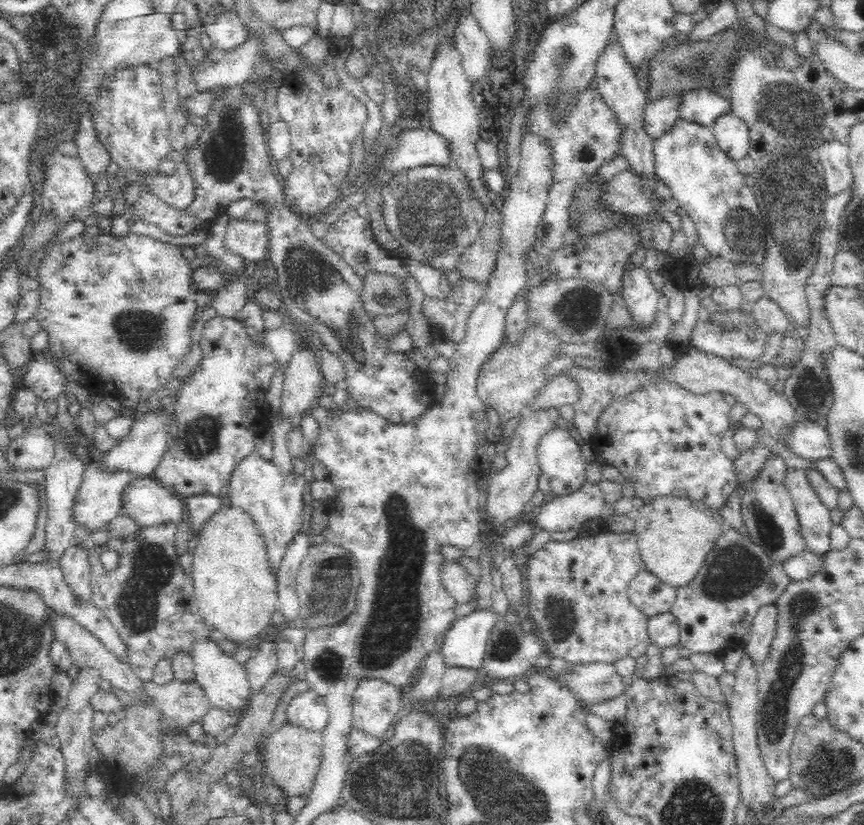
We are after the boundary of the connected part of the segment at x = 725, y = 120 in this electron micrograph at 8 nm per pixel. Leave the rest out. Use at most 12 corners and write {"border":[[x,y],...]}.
{"border":[[732,112],[711,126],[720,148],[740,160],[751,146],[750,127]]}

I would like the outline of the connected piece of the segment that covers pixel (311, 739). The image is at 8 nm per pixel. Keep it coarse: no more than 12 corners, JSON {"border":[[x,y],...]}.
{"border":[[288,721],[262,745],[263,771],[290,796],[312,792],[321,732]]}

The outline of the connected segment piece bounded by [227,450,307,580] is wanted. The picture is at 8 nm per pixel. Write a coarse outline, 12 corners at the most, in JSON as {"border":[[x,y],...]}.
{"border":[[254,450],[234,466],[229,504],[265,538],[279,578],[290,538],[307,524],[303,474],[283,478]]}

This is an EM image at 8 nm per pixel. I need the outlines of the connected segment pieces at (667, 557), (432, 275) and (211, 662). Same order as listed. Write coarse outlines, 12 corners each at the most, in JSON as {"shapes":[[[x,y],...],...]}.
{"shapes":[[[658,496],[634,511],[645,569],[674,588],[704,566],[717,509]],[[404,260],[405,270],[423,293],[440,296],[448,289],[441,270],[426,261]],[[198,633],[194,680],[211,706],[247,708],[246,669]]]}

